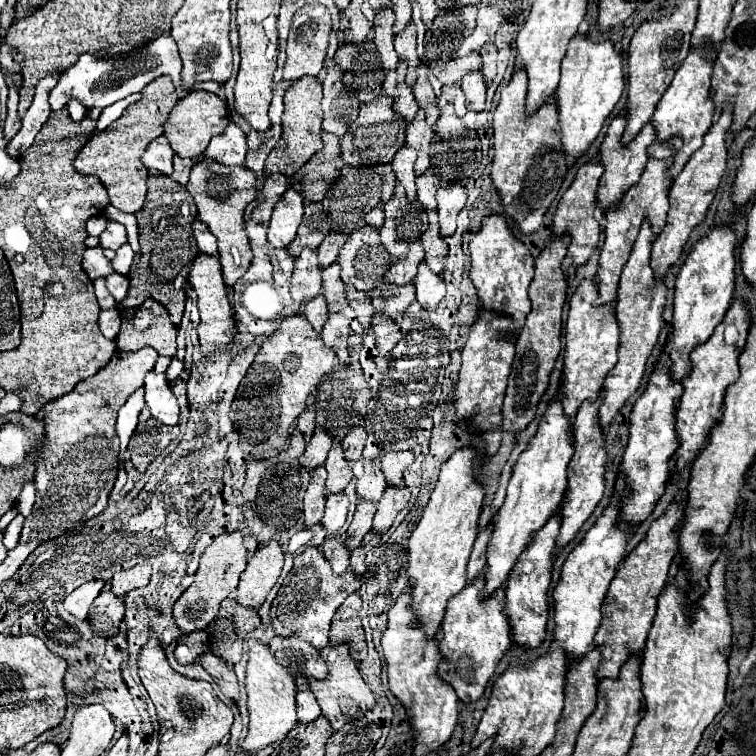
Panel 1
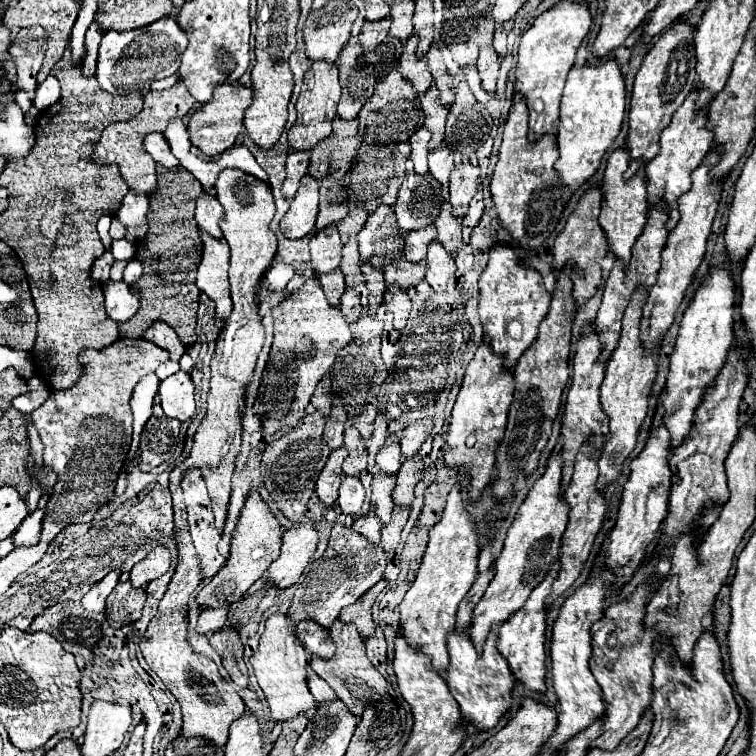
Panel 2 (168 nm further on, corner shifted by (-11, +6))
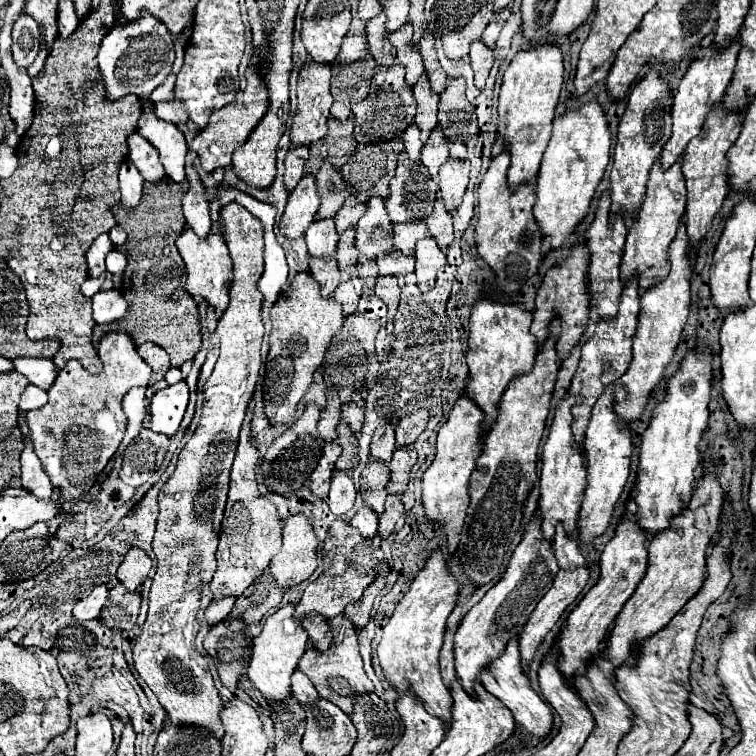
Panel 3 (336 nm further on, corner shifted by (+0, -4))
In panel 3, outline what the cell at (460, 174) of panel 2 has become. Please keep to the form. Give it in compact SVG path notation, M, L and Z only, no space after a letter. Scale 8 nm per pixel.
M448 159L440 167L440 173L438 173L440 191L446 203L446 209L450 213L454 213L462 203L462 197L468 185L468 171L470 171L470 163L464 159Z

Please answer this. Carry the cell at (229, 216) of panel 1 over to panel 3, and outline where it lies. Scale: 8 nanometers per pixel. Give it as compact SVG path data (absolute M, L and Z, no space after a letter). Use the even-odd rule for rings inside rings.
M228 203L220 209L224 227L222 235L226 239L232 265L234 265L234 279L230 287L230 303L228 309L224 311L222 319L218 321L216 335L220 337L220 357L216 361L216 367L210 375L210 379L204 383L204 405L202 405L202 417L196 425L194 435L190 441L184 445L184 449L178 455L178 465L172 477L160 487L158 493L158 503L160 503L160 513L158 513L158 523L156 523L156 535L152 541L152 551L158 559L158 571L152 581L150 589L150 607L148 607L148 617L146 623L136 637L134 643L134 667L140 673L140 677L146 681L146 685L156 693L160 705L166 709L170 721L174 723L188 723L188 725L198 725L210 729L218 739L222 739L224 729L220 721L220 709L222 709L222 699L218 695L218 689L214 687L210 669L206 659L196 651L194 639L200 629L200 621L196 619L198 609L200 609L200 589L204 583L210 583L214 571L216 571L216 547L218 547L218 537L220 537L220 523L226 507L226 495L228 495L228 483L230 483L230 467L236 455L236 443L238 443L238 433L240 425L246 415L248 401L252 399L256 379L258 379L258 369L260 369L260 343L264 335L264 325L262 325L262 293L258 291L258 279L262 277L264 271L264 239L262 239L262 225L260 221L254 219L252 213L248 213L242 205L238 203ZM192 563L198 563L200 567L200 581L194 589L186 589L188 575Z

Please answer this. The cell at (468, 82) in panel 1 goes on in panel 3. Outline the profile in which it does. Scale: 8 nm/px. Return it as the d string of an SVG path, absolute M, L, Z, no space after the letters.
M482 39L474 41L472 47L470 47L470 59L472 59L472 67L474 67L474 85L478 89L484 87L486 79L488 79L488 73L490 73L490 67L492 67L492 61L494 61L494 55L492 55L492 49L486 47L482 43Z

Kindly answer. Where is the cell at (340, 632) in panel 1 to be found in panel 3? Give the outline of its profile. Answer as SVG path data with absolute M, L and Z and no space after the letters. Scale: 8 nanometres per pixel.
M376 577L374 581L372 581L372 585L364 591L364 595L360 597L360 603L350 603L348 605L348 611L346 611L346 615L358 625L356 629L362 629L362 627L366 627L366 623L368 623L368 619L370 619L370 611L372 611L372 603L374 603L374 599L376 599L376 595L382 591L382 587L384 587L384 577Z

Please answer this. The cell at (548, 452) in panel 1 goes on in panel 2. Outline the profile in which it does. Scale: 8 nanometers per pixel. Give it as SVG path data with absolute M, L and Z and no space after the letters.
M553 451L547 459L545 473L541 475L539 481L533 483L523 505L513 517L511 527L507 529L503 551L495 561L495 577L473 611L471 639L479 651L483 649L487 633L493 629L493 625L503 623L511 613L523 607L531 589L547 575L547 567L551 565L551 561L559 557L561 535L567 527L567 513L571 509L565 503L565 497L561 495L561 467L563 467L561 453Z

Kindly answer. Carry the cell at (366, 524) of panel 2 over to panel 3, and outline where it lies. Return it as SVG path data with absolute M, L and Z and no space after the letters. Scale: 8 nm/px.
M360 507L356 511L356 515L352 517L350 521L352 527L360 529L360 533L366 537L366 539L372 539L376 535L376 529L378 529L378 515L370 511L370 507Z

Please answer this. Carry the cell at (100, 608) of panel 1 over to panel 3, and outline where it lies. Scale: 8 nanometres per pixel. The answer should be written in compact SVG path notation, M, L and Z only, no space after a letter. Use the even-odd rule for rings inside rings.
M118 583L116 587L110 589L110 595L106 599L106 605L100 613L100 619L110 627L110 629L122 629L122 631L128 631L134 627L136 623L136 617L140 613L140 593L132 593L138 597L138 601L128 601L128 597L124 597L124 585ZM134 611L134 613L130 613ZM134 619L134 621L130 621Z

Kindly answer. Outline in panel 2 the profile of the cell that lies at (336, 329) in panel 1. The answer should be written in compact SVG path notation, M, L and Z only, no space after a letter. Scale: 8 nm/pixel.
M347 289L343 293L341 303L339 303L339 309L341 309L343 317L349 321L349 325L359 319L359 315L361 315L361 303L359 303L359 297L355 295L353 289Z

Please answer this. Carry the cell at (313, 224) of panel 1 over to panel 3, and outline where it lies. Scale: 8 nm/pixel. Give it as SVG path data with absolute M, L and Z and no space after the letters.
M322 163L322 167L314 169L314 175L320 191L320 209L316 213L316 219L334 217L342 207L344 199L352 195L346 187L344 171L336 171L336 167L328 167L328 163Z

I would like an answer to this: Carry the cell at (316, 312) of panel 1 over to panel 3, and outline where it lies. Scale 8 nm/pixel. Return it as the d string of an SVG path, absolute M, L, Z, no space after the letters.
M310 259L310 271L322 287L322 297L330 297L340 285L340 271L336 259Z

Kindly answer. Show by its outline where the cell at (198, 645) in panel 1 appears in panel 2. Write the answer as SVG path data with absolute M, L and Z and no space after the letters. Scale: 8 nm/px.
M221 607L221 609L205 609L199 615L195 631L211 637L215 631L219 631L225 625L225 621L227 621L227 609L225 607Z

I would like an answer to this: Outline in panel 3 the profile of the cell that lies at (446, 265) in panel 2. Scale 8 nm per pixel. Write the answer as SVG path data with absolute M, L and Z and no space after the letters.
M424 237L416 243L416 275L418 275L418 287L422 291L434 287L436 273L444 263L446 263L446 255L438 247L436 239Z

